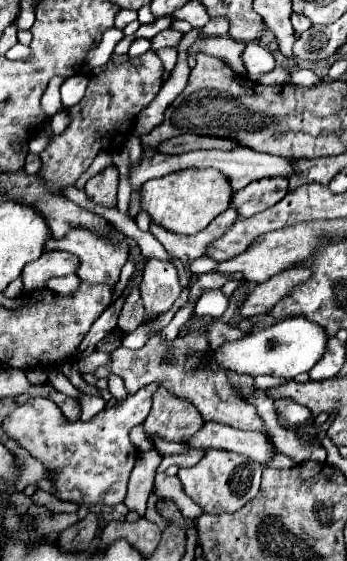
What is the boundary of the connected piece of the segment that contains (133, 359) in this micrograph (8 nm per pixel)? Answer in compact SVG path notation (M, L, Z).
M191 315L191 327L187 329L185 335L179 335L173 341L165 341L161 337L161 329L149 335L149 341L137 349L125 349L119 347L111 353L111 361L105 367L99 367L95 371L95 375L99 379L107 377L109 373L119 375L125 381L125 387L129 393L139 391L143 385L147 383L159 383L163 387L167 387L169 391L173 391L177 397L185 397L189 399L197 411L201 413L201 417L205 421L219 421L237 429L249 429L249 431L265 431L261 417L257 415L255 407L243 399L237 399L237 395L233 395L233 391L229 391L229 383L225 379L225 371L221 367L217 367L213 361L203 363L201 367L193 367L187 369L187 361L191 355L201 355L201 357L209 357L211 347L205 335L205 329L209 327L209 321L213 321L213 317L199 317L199 315Z

